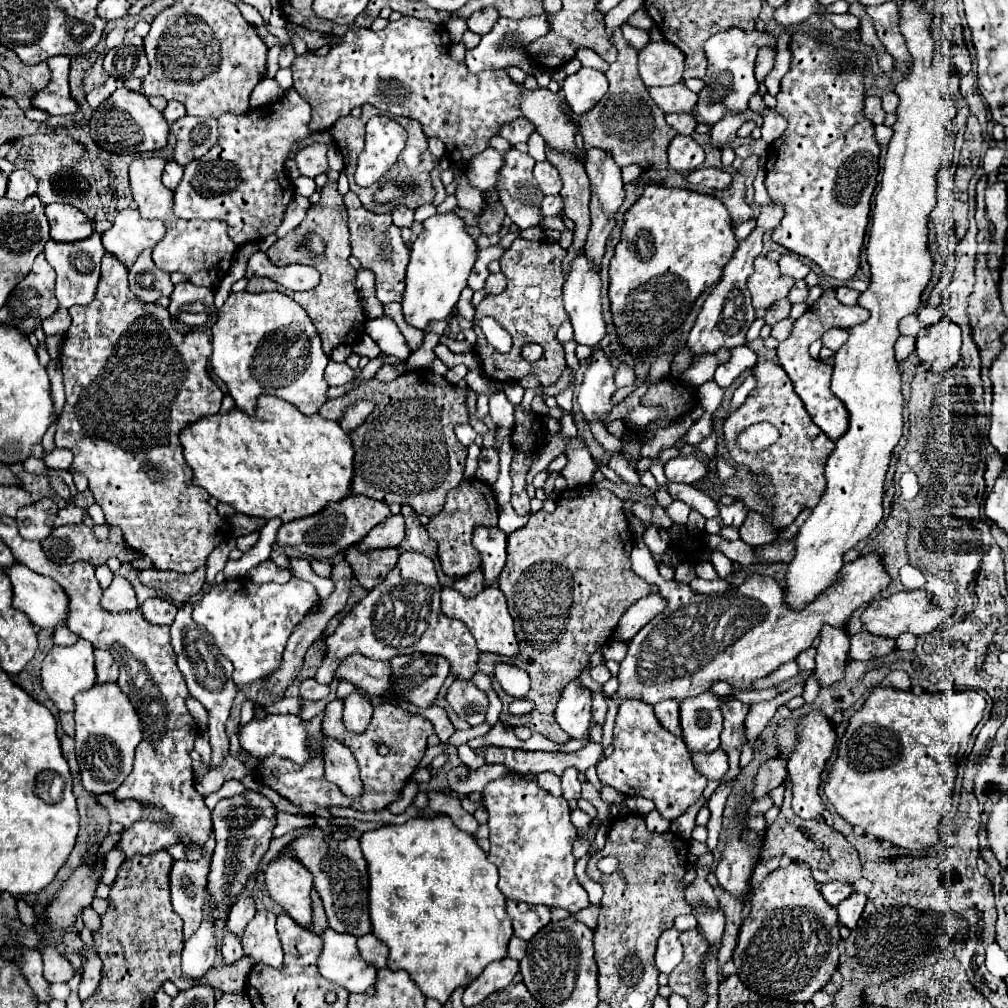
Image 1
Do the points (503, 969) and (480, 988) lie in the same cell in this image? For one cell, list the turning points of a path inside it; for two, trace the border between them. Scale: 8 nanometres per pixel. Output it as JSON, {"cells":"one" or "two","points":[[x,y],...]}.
{"cells":"one","points":[[483,988]]}

